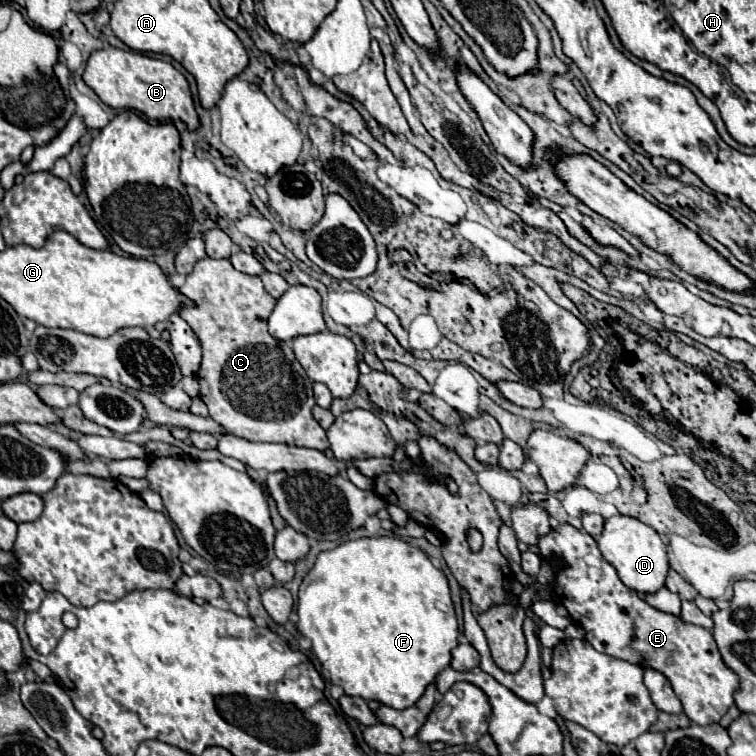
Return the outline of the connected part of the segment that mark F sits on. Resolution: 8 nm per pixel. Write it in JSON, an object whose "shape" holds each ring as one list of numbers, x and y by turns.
{"shape":[[395,536,359,538,359,540,339,544,333,550,321,552,315,560,315,566,303,578,301,588,299,588,299,622,297,622,297,628,303,636,307,636,311,640,315,656,319,658,319,662,331,674,331,682,341,686,345,690,345,694,361,696,365,700,379,700,381,704,387,704,387,706,397,708,397,710,403,710,403,708,409,708,409,706,417,704,417,700,425,694,427,686,431,682,435,682,437,674,443,668,449,666,451,650,459,644,459,640,457,640,459,638,459,624,457,624,455,608,453,608,453,602,451,602,451,594,449,594,449,582,447,582,445,574,431,564,431,560,427,558,427,554,423,550,419,550,415,546,409,546,405,540,395,538]]}

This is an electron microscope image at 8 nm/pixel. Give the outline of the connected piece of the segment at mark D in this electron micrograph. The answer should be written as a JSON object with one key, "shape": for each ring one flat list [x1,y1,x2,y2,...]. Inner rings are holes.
{"shape":[[617,514,609,520,605,520,605,528,603,528,601,536,597,538,597,544,599,544,603,558,611,566,615,566,615,570,625,586,647,594,647,592,657,592,665,584,665,576,669,570,667,546,663,544,659,534,651,526,643,524,641,520,623,516,623,514]]}

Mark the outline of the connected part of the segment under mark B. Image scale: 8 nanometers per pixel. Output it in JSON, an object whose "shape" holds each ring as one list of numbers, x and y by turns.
{"shape":[[105,46,93,52,87,60,83,80,107,106,115,110,137,110,153,122,167,122,169,118,183,120,189,130,197,130,201,126,185,76,165,60]]}

